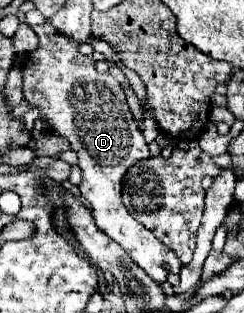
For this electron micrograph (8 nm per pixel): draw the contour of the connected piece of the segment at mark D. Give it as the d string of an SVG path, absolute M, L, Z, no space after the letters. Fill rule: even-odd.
M49 23L33 29L39 37L39 47L23 65L23 91L27 101L31 107L39 107L41 117L51 127L50 131L65 137L71 143L71 149L79 155L77 165L83 171L79 191L91 205L97 227L117 241L153 281L165 283L169 273L179 273L179 257L167 249L151 229L135 221L121 201L121 183L129 167L133 167L135 161L151 157L143 133L127 107L121 85L113 75L97 73L93 59L79 53L79 43L55 31Z

